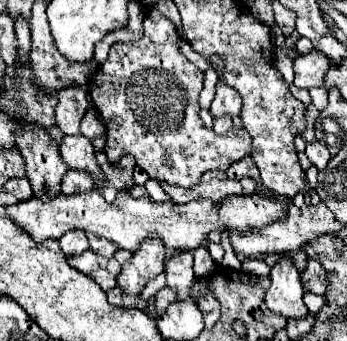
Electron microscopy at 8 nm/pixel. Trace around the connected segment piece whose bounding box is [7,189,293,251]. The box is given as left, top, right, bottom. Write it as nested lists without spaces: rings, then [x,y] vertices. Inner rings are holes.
[[[87,191],[87,193],[75,193],[75,195],[57,195],[51,201],[35,201],[35,197],[9,205],[7,215],[9,219],[23,229],[35,243],[43,243],[47,239],[59,239],[63,233],[71,229],[83,229],[91,231],[99,237],[105,237],[109,241],[115,241],[121,249],[135,251],[139,249],[139,241],[143,237],[161,237],[167,249],[197,249],[211,231],[247,231],[247,229],[259,229],[263,225],[269,225],[271,221],[279,221],[283,217],[285,207],[293,203],[281,197],[273,197],[269,193],[259,195],[239,195],[229,197],[219,209],[211,205],[211,201],[189,201],[185,205],[177,205],[171,201],[151,201],[151,197],[133,199],[129,191],[121,191],[113,203],[107,203],[99,191]]]

